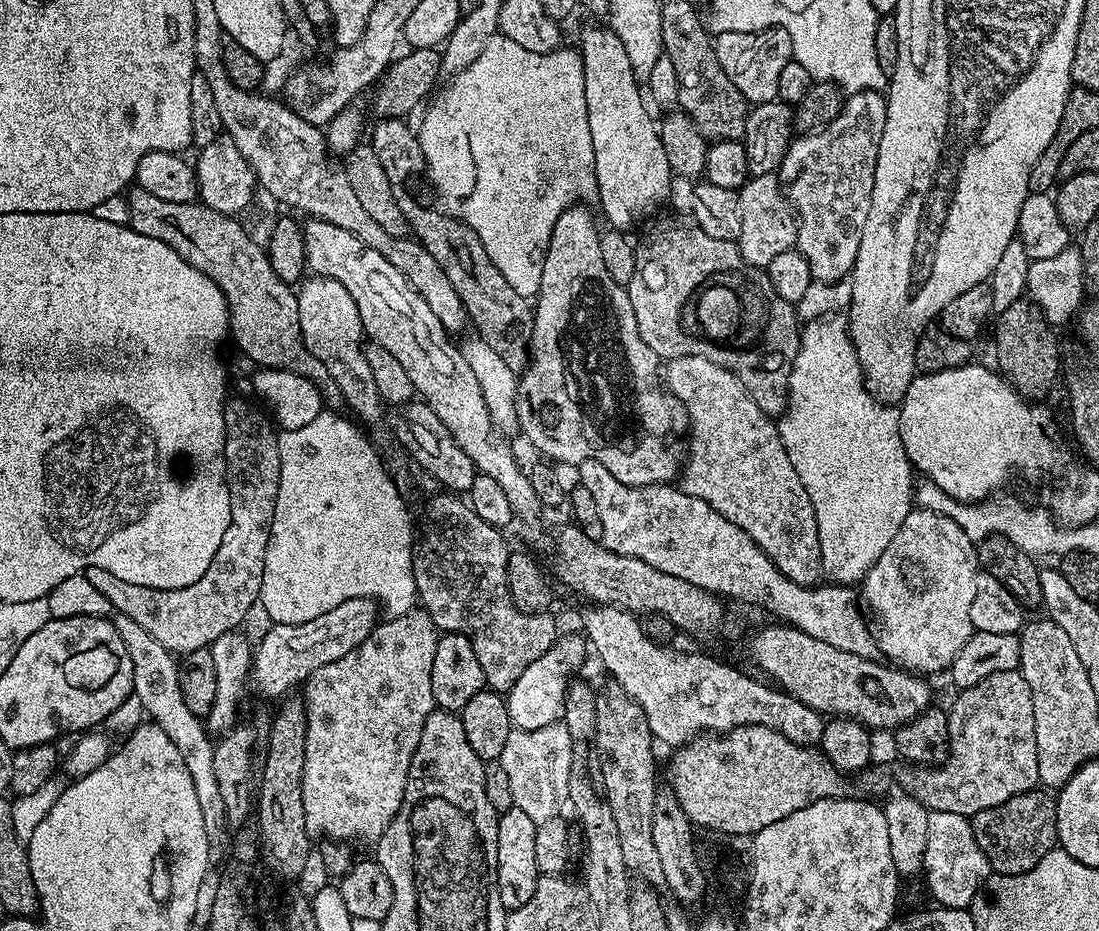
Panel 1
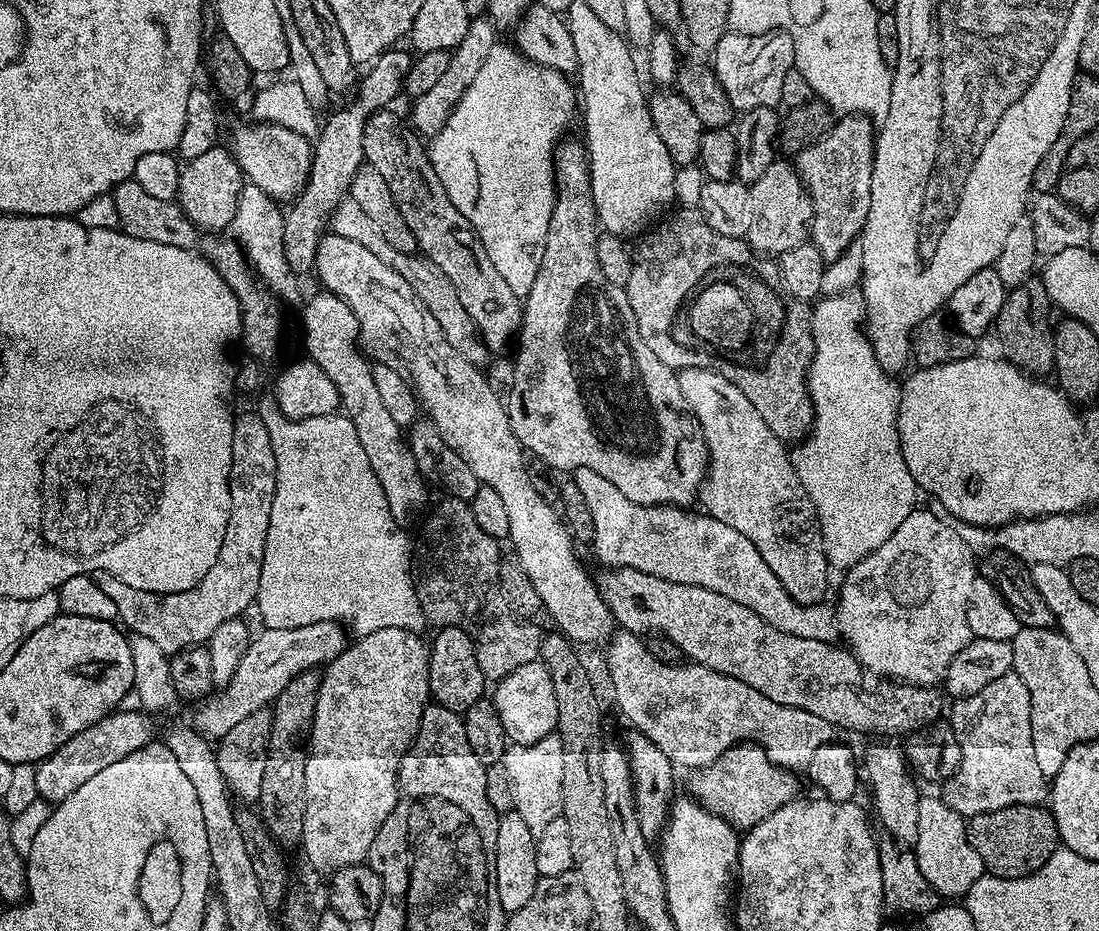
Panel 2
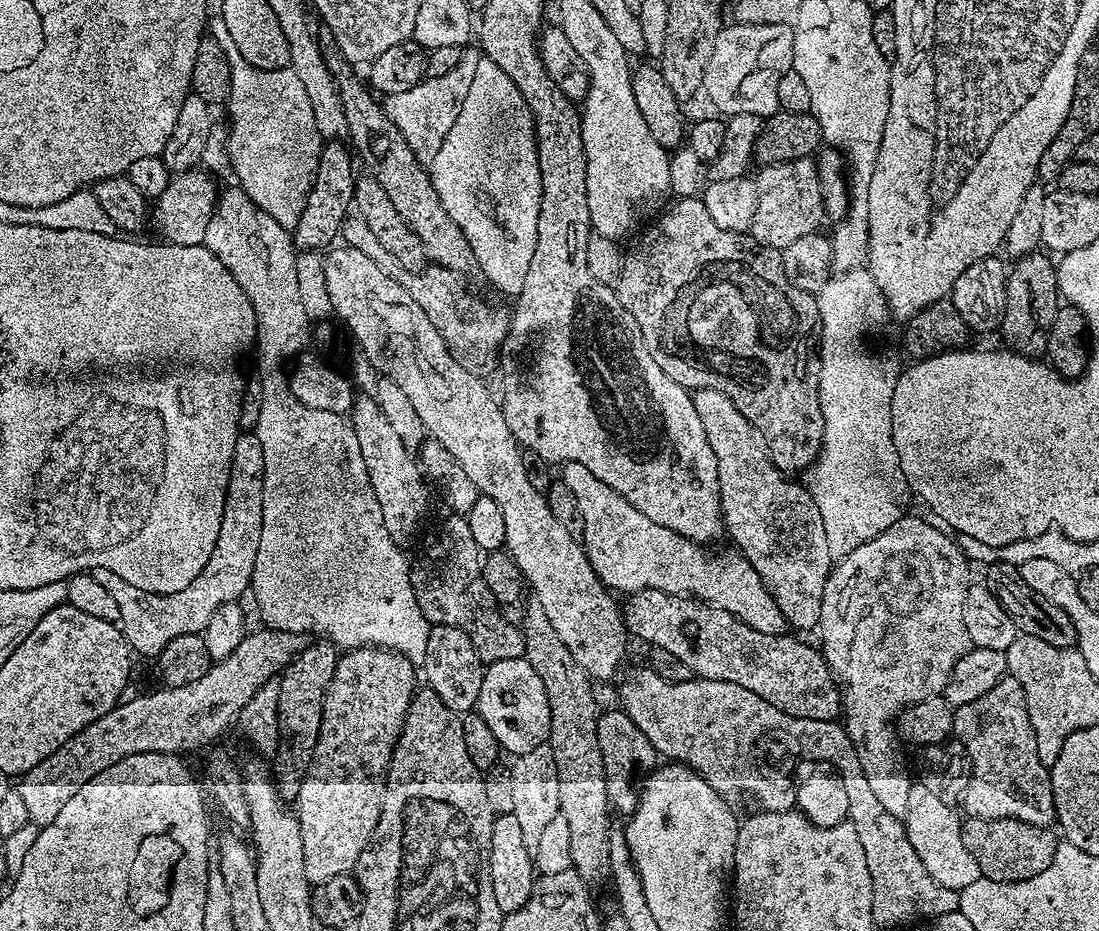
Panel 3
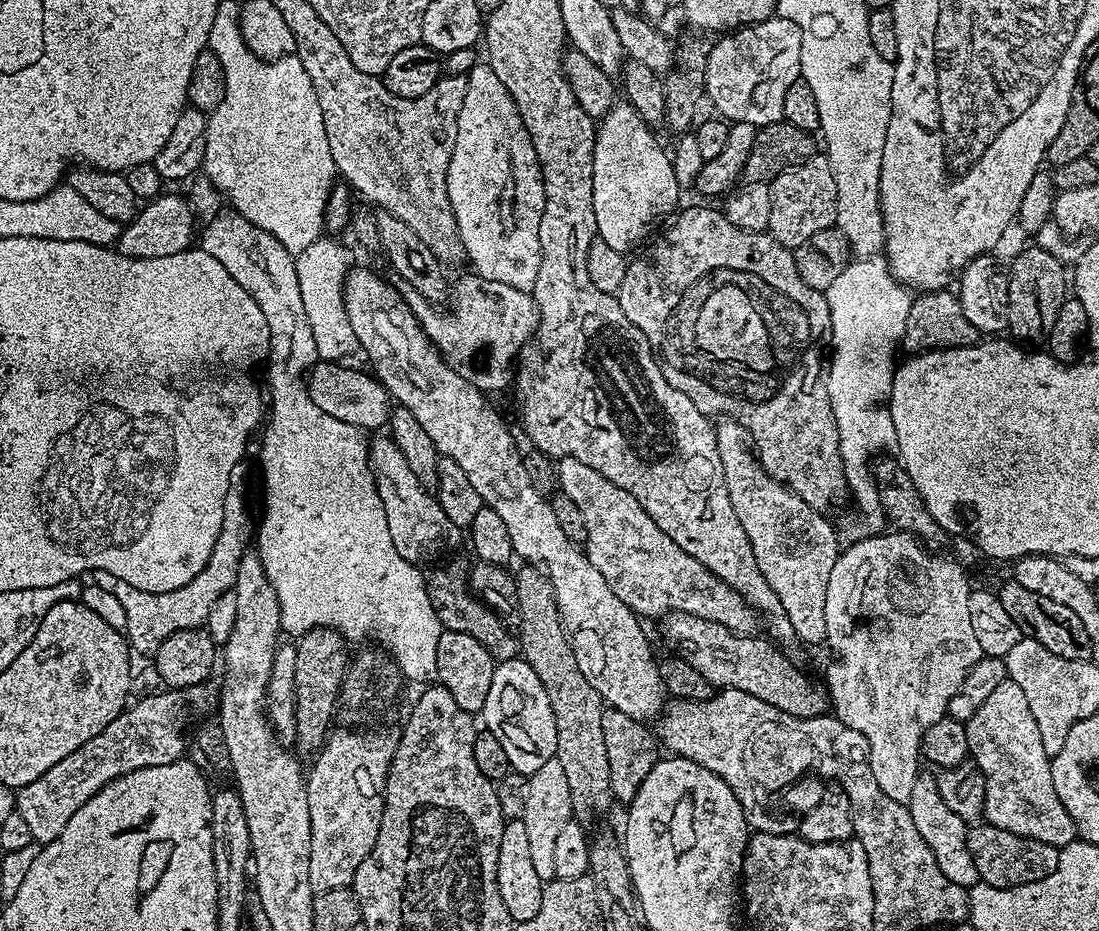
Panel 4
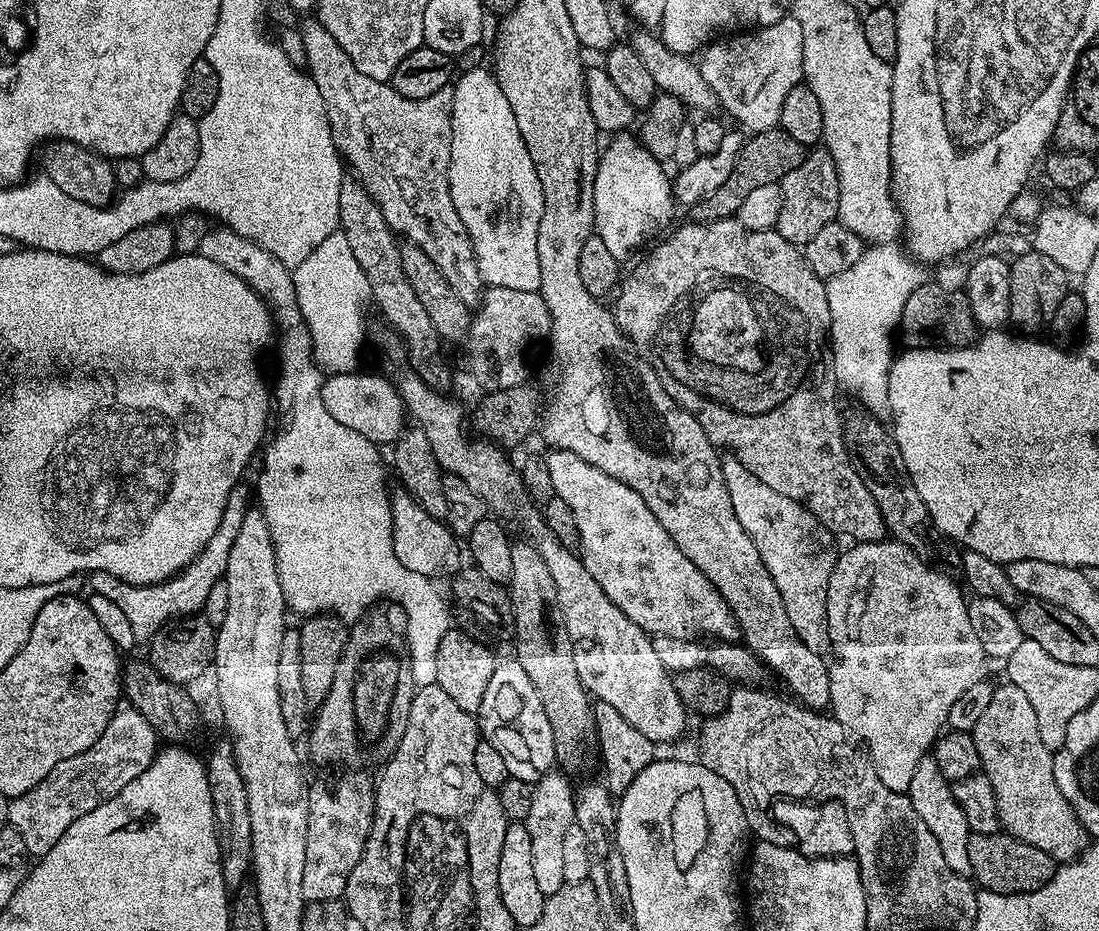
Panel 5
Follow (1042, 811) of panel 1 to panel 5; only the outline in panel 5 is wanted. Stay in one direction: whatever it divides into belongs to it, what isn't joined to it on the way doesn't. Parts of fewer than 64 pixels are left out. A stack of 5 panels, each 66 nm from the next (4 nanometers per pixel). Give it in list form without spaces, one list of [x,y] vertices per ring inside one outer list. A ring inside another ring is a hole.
[[[1000,832],[969,835],[968,849],[972,863],[971,875],[981,889],[989,892],[1033,892],[1046,886],[1058,867],[1050,854]]]

